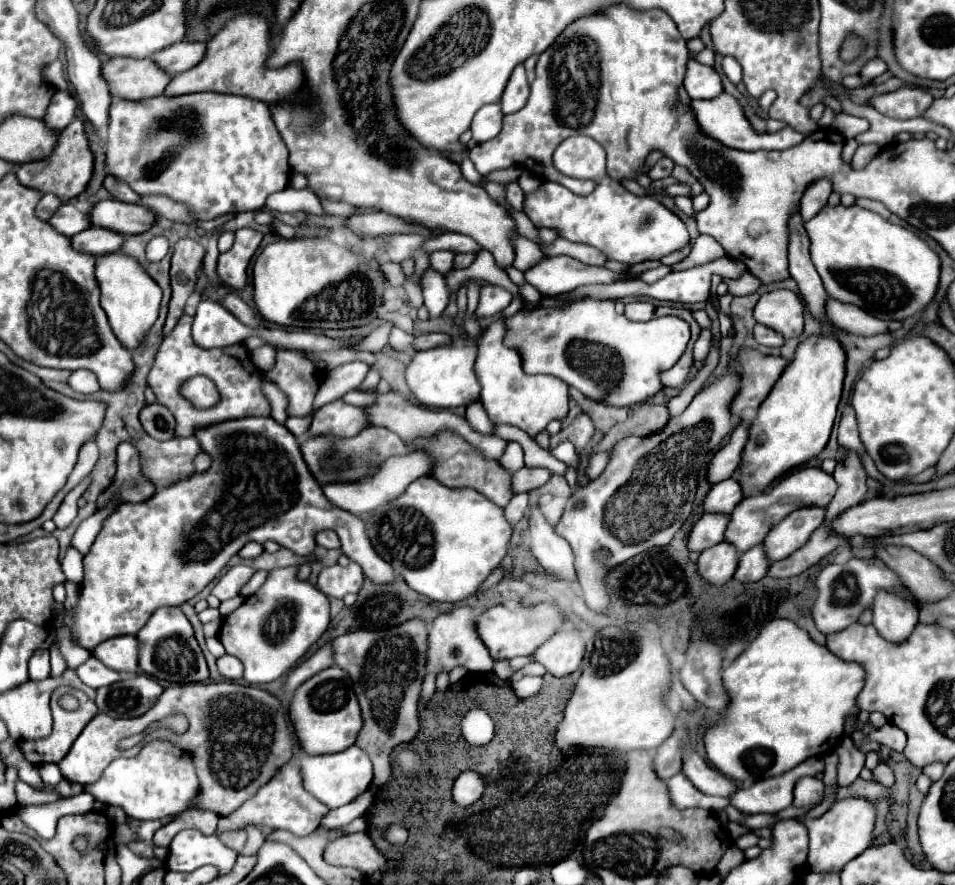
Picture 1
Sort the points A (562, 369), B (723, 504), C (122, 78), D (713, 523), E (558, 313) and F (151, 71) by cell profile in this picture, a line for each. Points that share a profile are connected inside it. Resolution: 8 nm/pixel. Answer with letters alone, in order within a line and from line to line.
A E
B
C F
D

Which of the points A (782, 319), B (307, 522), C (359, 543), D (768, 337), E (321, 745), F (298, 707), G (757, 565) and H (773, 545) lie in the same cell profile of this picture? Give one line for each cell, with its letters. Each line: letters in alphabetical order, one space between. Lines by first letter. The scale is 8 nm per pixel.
A
B C
D
E F
G
H

